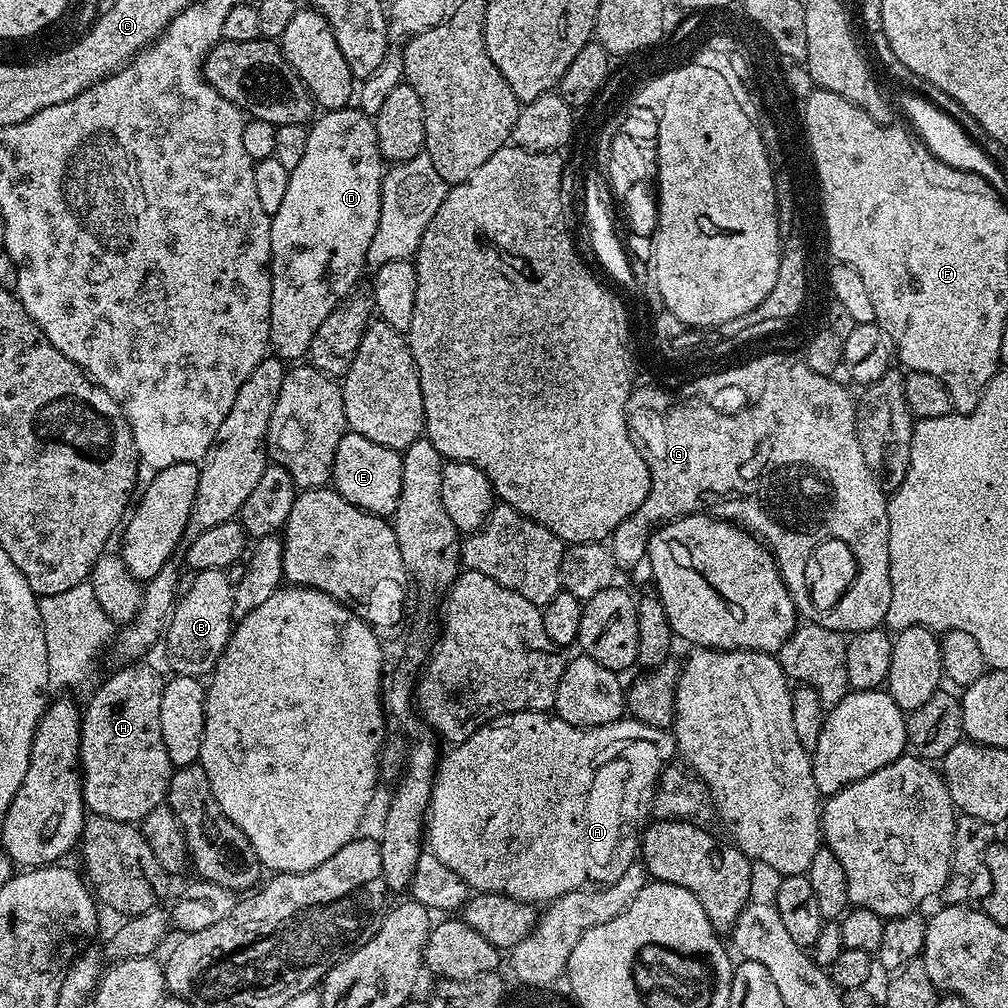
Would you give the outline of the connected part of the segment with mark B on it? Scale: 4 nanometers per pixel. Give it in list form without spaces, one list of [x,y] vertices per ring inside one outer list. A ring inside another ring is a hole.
[[[201,568],[196,572],[194,586],[190,594],[179,597],[171,617],[166,625],[166,644],[168,640],[168,664],[177,676],[194,676],[204,678],[216,669],[218,658],[223,654],[228,639],[232,637],[234,616],[232,611],[236,608],[236,592],[234,581],[228,577],[227,571],[222,568]]]

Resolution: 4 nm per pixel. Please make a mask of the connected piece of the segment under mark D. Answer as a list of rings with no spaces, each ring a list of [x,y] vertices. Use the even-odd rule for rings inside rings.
[[[356,106],[333,108],[320,115],[311,121],[306,150],[298,166],[294,166],[294,170],[288,174],[282,206],[278,206],[272,215],[270,226],[272,285],[268,343],[271,351],[285,362],[296,362],[307,357],[308,347],[318,326],[322,326],[329,314],[348,299],[355,289],[352,287],[356,279],[366,272],[370,242],[378,230],[380,182],[384,179],[386,164],[380,155],[373,117]]]

